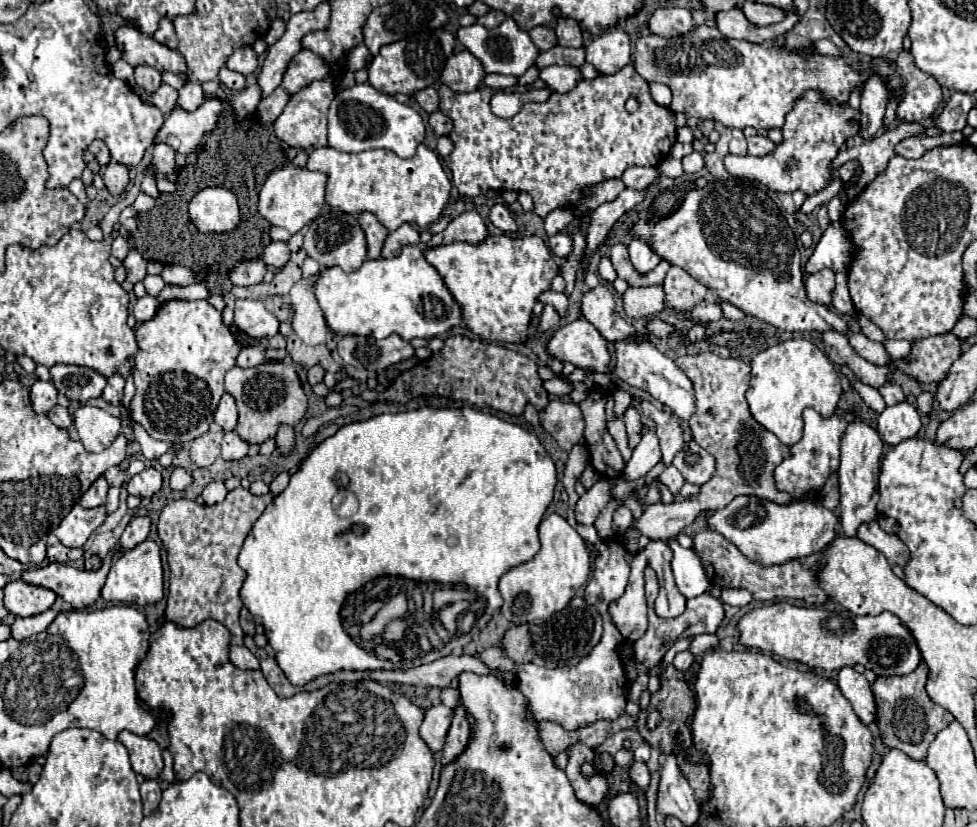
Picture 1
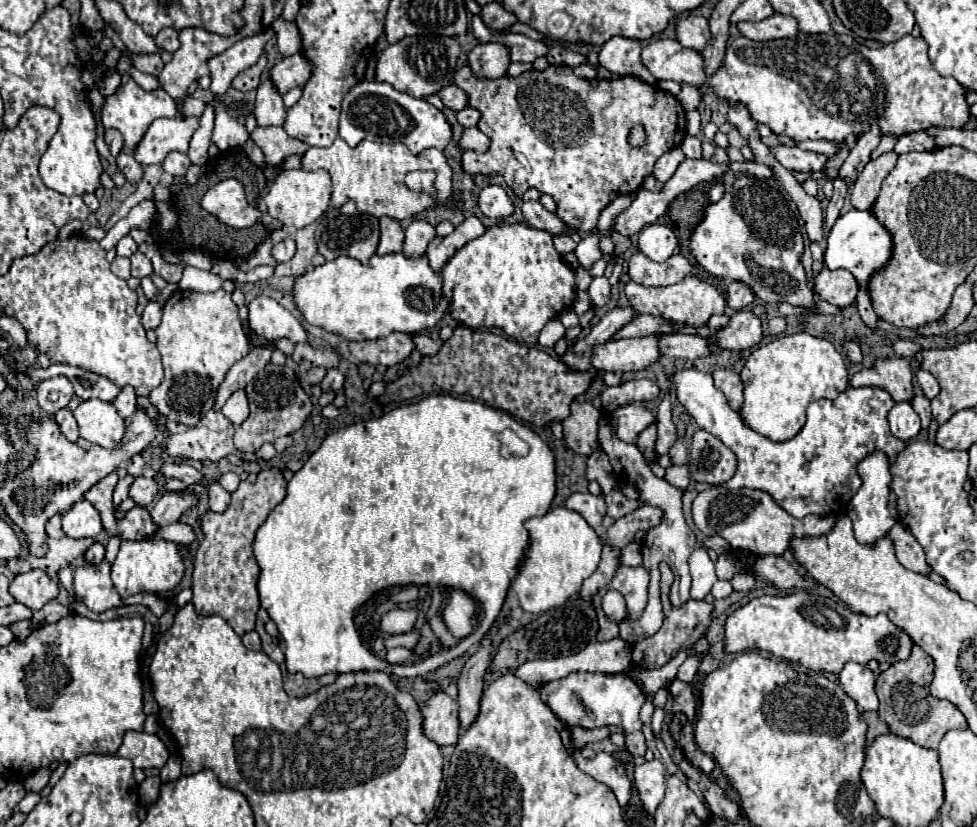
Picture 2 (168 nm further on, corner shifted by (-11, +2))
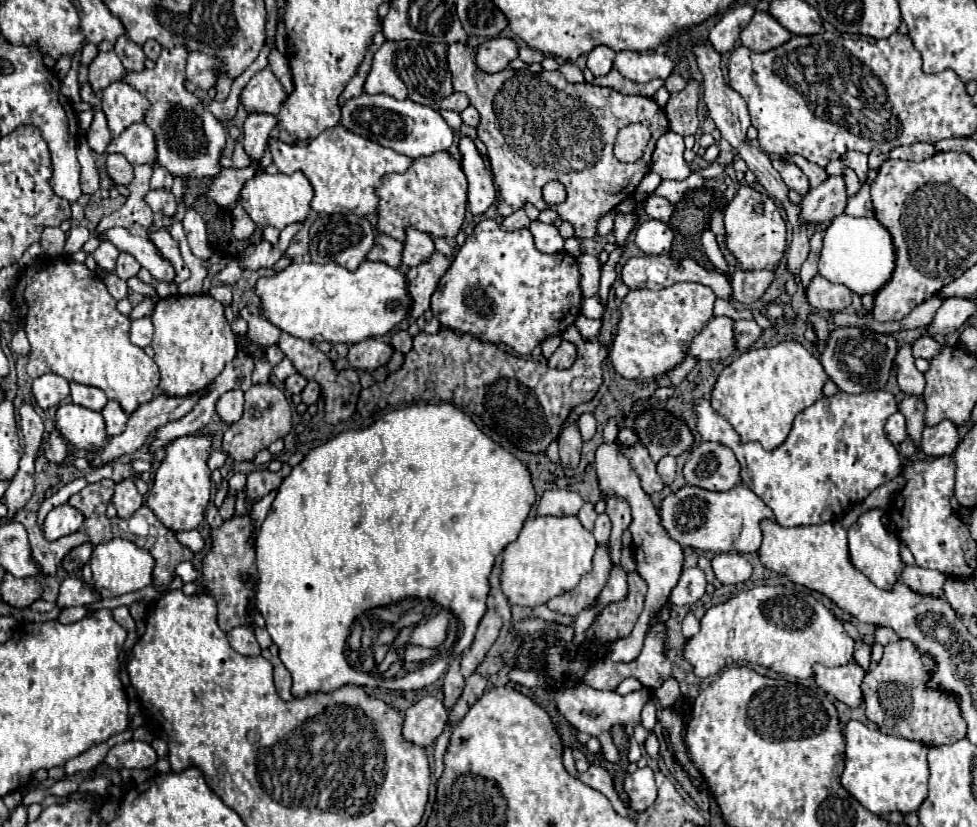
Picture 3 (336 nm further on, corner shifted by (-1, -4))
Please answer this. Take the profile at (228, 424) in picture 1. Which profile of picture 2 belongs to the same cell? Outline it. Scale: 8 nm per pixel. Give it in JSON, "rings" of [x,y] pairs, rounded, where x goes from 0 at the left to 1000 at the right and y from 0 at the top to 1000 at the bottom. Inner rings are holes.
{"rings":[[[249,470],[241,473],[241,475],[232,482],[232,487],[228,490],[226,499],[228,499],[241,516],[245,516],[245,514],[255,504],[255,492],[253,492],[251,473],[249,473]]]}

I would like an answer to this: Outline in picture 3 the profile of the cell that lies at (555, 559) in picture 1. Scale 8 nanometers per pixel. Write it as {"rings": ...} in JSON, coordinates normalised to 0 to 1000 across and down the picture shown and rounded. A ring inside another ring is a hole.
{"rings":[[[589,623],[582,625],[541,625],[531,649],[515,666],[513,712],[523,732],[548,734],[584,715],[595,695],[605,690],[611,657]]]}

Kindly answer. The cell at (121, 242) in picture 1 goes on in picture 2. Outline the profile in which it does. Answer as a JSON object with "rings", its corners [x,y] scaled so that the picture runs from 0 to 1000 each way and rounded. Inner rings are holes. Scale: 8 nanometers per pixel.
{"rings":[[[130,284],[130,287],[126,287],[122,294],[120,294],[120,308],[124,308],[124,311],[134,311],[138,304],[140,304],[140,294],[136,291],[136,287],[134,284]]]}

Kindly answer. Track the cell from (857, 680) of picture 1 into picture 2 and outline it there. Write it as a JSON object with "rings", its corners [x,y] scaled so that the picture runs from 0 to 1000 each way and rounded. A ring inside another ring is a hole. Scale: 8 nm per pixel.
{"rings":[[[867,802],[859,814],[859,826],[863,836],[877,848],[881,860],[898,860],[900,845],[896,838],[896,814],[887,804]]]}

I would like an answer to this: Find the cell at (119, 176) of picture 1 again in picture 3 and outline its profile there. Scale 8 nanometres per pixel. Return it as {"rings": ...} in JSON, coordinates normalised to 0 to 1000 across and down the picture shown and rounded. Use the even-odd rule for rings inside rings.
{"rings":[[[110,187],[110,209],[118,224],[132,224],[136,219],[136,200],[126,187]]]}

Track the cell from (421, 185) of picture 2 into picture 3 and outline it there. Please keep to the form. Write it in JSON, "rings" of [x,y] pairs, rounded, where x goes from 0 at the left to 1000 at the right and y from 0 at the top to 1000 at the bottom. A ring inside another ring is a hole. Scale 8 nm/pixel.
{"rings":[[[443,185],[441,190],[429,190],[415,209],[398,209],[384,226],[388,238],[386,248],[386,282],[394,282],[406,291],[415,291],[415,277],[425,274],[441,287],[464,289],[474,267],[478,253],[478,216],[470,195],[460,185]]]}

